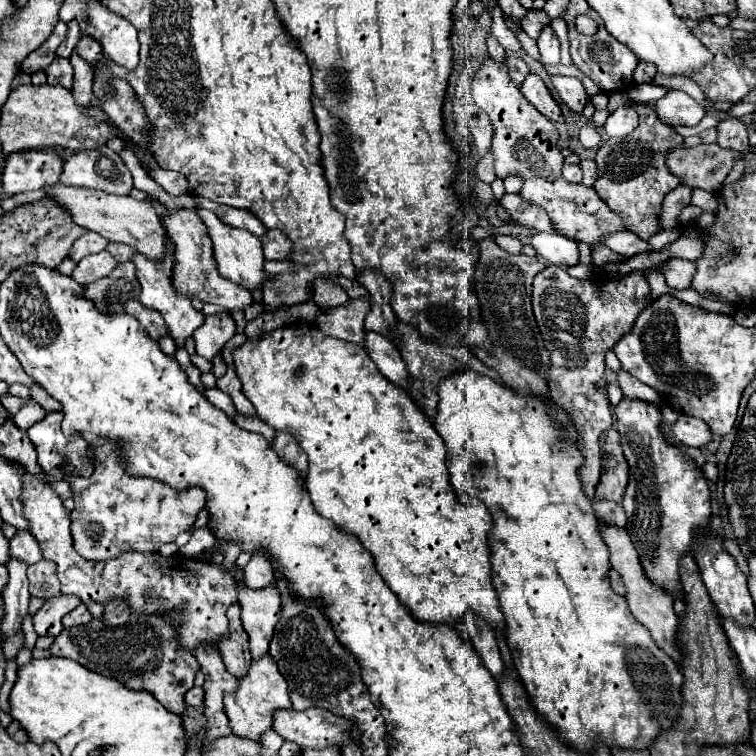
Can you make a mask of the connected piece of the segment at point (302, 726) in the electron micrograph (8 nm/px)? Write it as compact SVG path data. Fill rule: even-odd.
M309 707L305 711L277 709L273 713L273 731L301 749L323 749L329 745L343 747L349 743L351 723L327 709Z

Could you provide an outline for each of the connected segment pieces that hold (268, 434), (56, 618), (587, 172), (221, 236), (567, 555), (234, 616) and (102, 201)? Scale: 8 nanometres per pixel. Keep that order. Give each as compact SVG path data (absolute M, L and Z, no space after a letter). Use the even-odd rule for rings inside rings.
M237 413L237 415L235 415L235 423L237 423L241 429L245 429L245 431L261 433L269 443L271 443L271 439L273 439L275 429L273 429L273 427L269 427L269 425L267 425L265 421L261 421L259 417L247 417L247 415Z
M61 595L61 597L51 597L45 601L45 605L33 615L33 625L37 635L51 635L57 637L61 633L61 619L67 615L71 609L75 609L81 603L79 597L75 595Z
M583 159L581 167L583 167L583 185L591 187L597 179L597 165L593 159Z
M197 209L197 215L205 223L207 233L209 233L211 241L213 241L213 253L215 253L219 273L223 277L227 277L229 281L235 281L237 285L241 285L247 291L261 289L263 283L267 281L267 273L263 271L265 259L263 259L263 253L261 253L261 241L257 237L253 237L253 233L245 233L243 229L233 229L233 227L225 225L209 209Z
M465 371L465 373L455 373L445 377L445 381L441 381L439 385L439 405L437 405L437 417L433 421L437 433L443 437L445 447L447 447L447 467L449 467L449 481L453 485L453 489L457 491L457 495L469 495L475 497L479 501L483 501L493 517L493 529L489 531L489 551L491 551L491 581L493 587L497 591L497 599L499 599L499 607L503 611L505 617L505 637L507 637L507 645L511 649L513 655L513 663L515 669L519 671L519 677L537 709L537 713L541 713L557 731L559 737L569 743L571 747L591 753L595 749L595 745L605 743L607 747L635 747L635 749L643 749L643 747L651 747L655 743L655 739L659 737L659 733L667 727L671 727L681 713L681 683L683 677L677 669L677 663L663 651L659 649L653 641L651 641L651 633L647 633L647 629L643 625L639 625L635 621L635 617L629 613L625 599L619 597L617 593L613 593L611 585L609 585L609 549L605 549L605 543L601 541L599 529L597 529L597 517L595 511L591 507L591 501L585 497L583 487L581 487L581 479L577 469L583 465L583 457L579 453L579 449L575 447L577 435L573 433L573 425L569 421L569 417L565 417L563 409L559 409L557 405L553 405L551 399L533 399L533 397L523 397L519 395L515 389L509 389L505 385L497 385L493 379L489 377L481 377L473 371Z
M233 603L227 609L227 617L229 617L229 635L221 637L219 653L229 673L241 677L251 665L251 653L249 653L249 637L239 619L239 603Z
M63 183L47 185L47 187L43 187L43 191L45 191L45 197L49 197L55 205L61 205L79 227L83 227L87 231L95 231L109 241L125 243L153 261L159 261L163 257L165 229L163 229L161 219L157 217L155 209L153 209L153 205L149 205L149 201L137 201L133 197L109 195L109 193L95 191L95 189L67 187Z

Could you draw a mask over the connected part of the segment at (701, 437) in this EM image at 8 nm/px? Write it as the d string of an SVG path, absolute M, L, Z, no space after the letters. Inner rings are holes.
M681 415L671 429L677 441L689 447L705 447L713 439L709 425L705 425L703 419L697 419L691 415Z

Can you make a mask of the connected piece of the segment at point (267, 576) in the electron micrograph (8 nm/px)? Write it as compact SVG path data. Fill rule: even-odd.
M255 553L247 567L243 569L245 575L245 585L251 589L261 589L267 587L273 581L273 571L271 571L271 561L263 553Z

